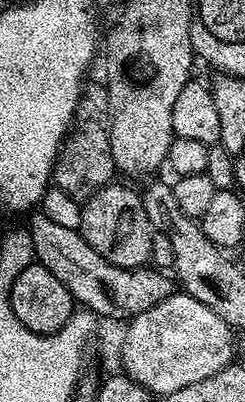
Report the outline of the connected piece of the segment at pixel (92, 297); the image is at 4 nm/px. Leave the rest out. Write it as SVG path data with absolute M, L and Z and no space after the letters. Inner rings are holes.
M33 210L27 216L27 219L28 235L32 238L32 251L36 254L33 255L35 262L41 263L46 269L50 269L50 273L54 273L54 277L58 277L58 281L62 281L62 285L66 285L66 289L72 295L73 300L83 310L90 311L97 317L108 315L111 311L121 311L124 317L131 317L142 313L146 309L154 309L154 305L158 305L158 301L166 301L166 297L174 294L173 280L171 278L168 280L164 276L167 274L163 270L153 269L148 265L143 267L119 267L118 265L110 265L106 261L106 257L102 257L102 253L98 253L98 249L91 247L81 237L77 228L67 227L58 221L54 221L50 216L44 214L43 210Z

